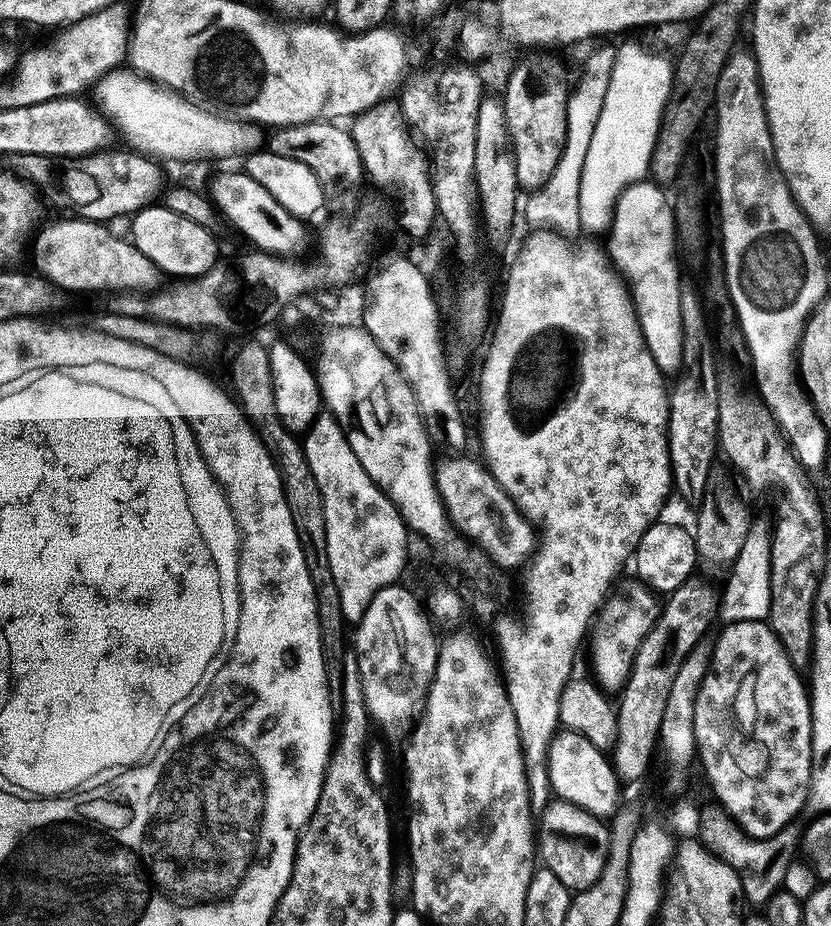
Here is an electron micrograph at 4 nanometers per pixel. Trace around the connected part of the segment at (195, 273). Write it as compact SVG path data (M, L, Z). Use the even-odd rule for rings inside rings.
M145 206L131 217L130 239L136 248L164 272L173 277L200 277L217 267L216 240L196 220L174 208Z

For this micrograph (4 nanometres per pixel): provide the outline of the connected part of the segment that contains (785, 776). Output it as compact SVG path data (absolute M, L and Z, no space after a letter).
M740 620L736 623L733 623L729 626L721 627L722 630L718 632L716 637L716 649L713 652L712 663L711 663L711 675L714 677L716 675L716 680L720 684L725 684L726 687L732 688L732 696L731 699L736 703L738 714L742 714L742 716L754 716L754 714L758 714L758 712L764 712L766 708L776 708L776 712L782 712L782 708L786 708L786 718L784 720L758 720L758 722L754 722L754 724L758 724L758 742L760 742L760 752L754 752L756 750L756 742L742 742L742 744L738 744L742 750L740 752L732 752L734 756L738 756L738 764L742 764L742 768L740 768L740 772L748 772L746 768L744 768L744 764L750 764L750 760L752 760L752 770L750 770L750 774L740 774L740 782L742 780L758 780L758 790L762 792L762 794L750 794L750 792L754 792L754 788L756 786L748 786L748 782L746 782L746 788L740 784L740 786L734 786L734 784L730 784L730 790L726 790L726 786L724 786L724 782L728 784L730 780L732 780L732 774L722 774L722 782L721 789L714 792L715 797L719 800L719 803L723 806L724 810L730 815L733 820L739 824L740 829L746 833L746 835L751 836L756 840L764 840L770 839L772 835L778 834L780 830L786 827L788 824L793 823L797 819L799 812L806 808L806 805L810 800L810 789L812 787L812 779L813 779L813 769L814 769L814 753L812 750L812 701L810 699L809 689L806 687L804 689L804 684L799 680L797 676L798 670L792 665L791 658L786 654L786 650L781 646L779 638L776 636L776 633L772 631L771 627L763 620Z

